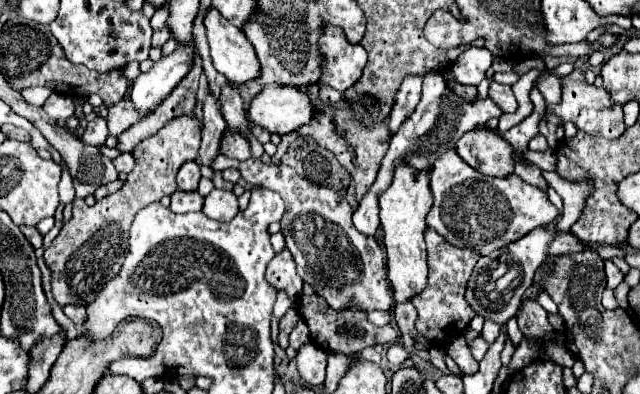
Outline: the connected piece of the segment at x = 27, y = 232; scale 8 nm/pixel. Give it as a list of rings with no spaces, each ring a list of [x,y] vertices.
[[[24,226],[24,228],[20,228],[22,230],[22,234],[26,236],[26,240],[32,244],[32,248],[36,250],[36,248],[40,248],[42,246],[42,236],[40,236],[40,232],[36,230],[36,228],[30,228],[30,226]]]

